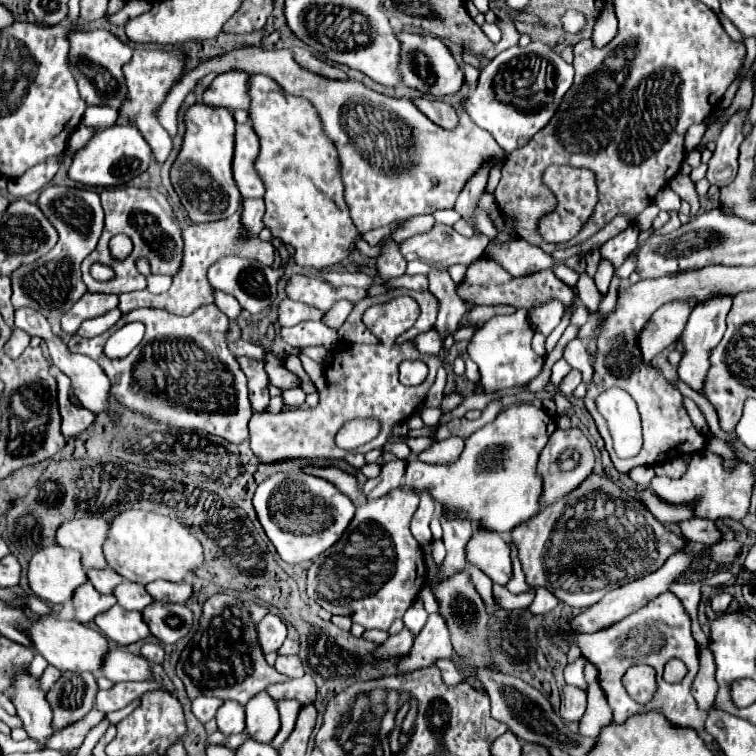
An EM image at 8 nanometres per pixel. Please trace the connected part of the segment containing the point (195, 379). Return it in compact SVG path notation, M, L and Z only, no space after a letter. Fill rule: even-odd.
M204 305L188 317L172 315L164 309L134 309L116 321L106 333L84 339L72 335L68 349L72 353L90 355L100 363L112 383L112 395L126 409L142 413L144 417L162 425L174 425L176 417L194 415L194 427L210 435L222 437L230 443L242 443L248 439L248 421L252 417L252 405L248 399L248 379L240 369L234 355L226 347L230 319L222 315L216 305ZM140 321L146 325L146 335L140 345L122 359L110 359L104 355L106 339L126 323ZM158 365L176 365L176 373L162 373Z

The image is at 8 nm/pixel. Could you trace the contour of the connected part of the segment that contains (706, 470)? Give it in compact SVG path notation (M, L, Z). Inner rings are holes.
M700 451L692 455L690 467L680 479L655 476L650 482L650 488L663 501L668 503L694 503L694 515L708 517L712 521L716 519L734 519L742 521L750 507L750 495L752 495L752 469L742 459L738 461L738 467L734 471L726 471L722 467L722 459L710 451Z

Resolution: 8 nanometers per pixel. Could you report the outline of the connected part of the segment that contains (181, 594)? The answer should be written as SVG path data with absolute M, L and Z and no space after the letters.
M152 581L146 585L146 591L164 603L186 603L192 597L192 585L188 583L170 583L170 581Z

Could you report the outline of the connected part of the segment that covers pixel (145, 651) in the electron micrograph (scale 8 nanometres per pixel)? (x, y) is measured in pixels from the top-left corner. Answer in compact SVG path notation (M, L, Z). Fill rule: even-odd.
M144 643L140 649L142 657L146 657L150 663L162 663L164 661L164 649L158 643Z

